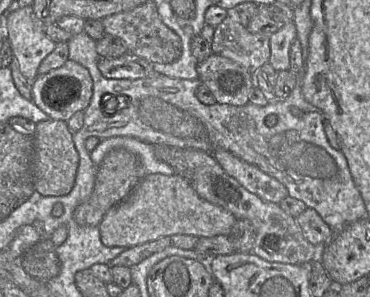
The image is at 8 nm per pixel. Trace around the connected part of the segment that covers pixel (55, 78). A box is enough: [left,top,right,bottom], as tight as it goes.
[32,60,93,122]

